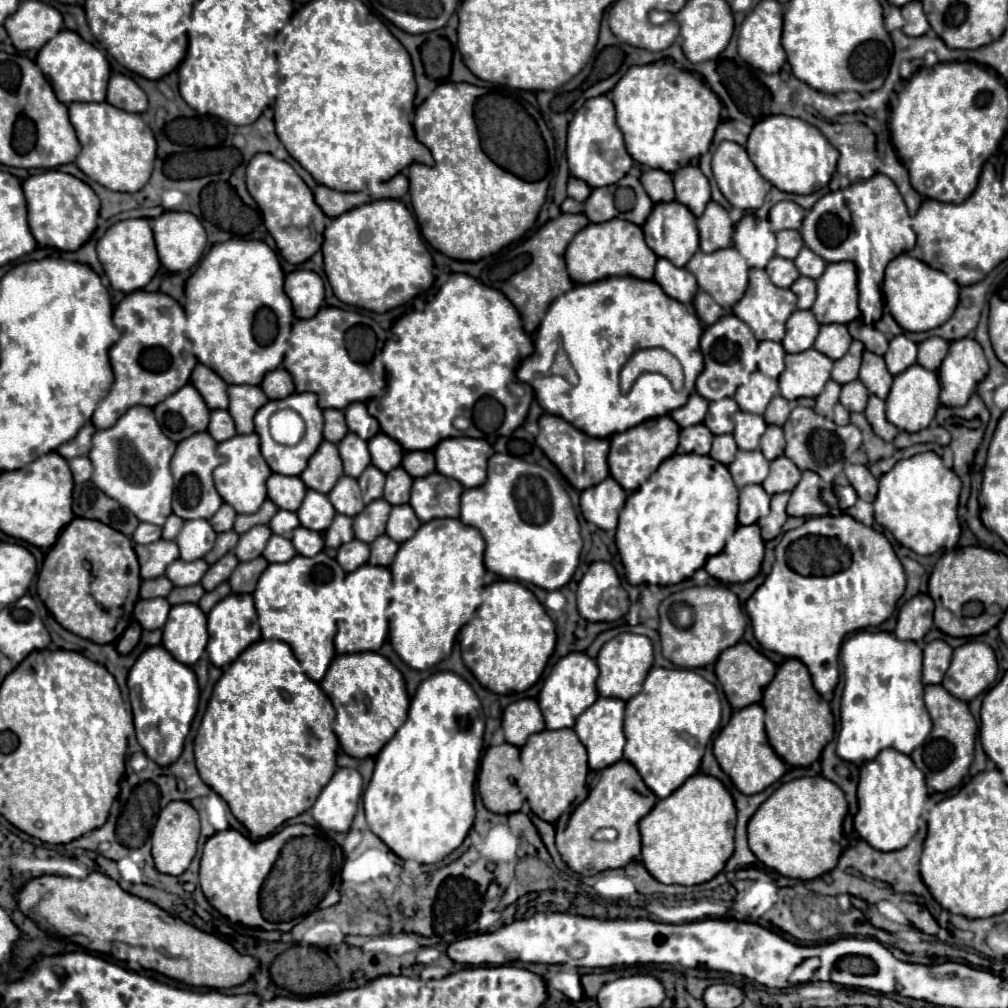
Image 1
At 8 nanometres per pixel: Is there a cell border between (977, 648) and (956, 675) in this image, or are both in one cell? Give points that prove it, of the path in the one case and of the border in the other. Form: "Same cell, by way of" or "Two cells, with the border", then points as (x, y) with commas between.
Same cell, by way of (982, 662), (960, 677)

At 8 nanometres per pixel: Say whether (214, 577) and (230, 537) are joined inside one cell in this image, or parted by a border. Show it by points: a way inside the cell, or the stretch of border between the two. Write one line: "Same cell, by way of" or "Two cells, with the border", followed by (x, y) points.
Two cells, with the border (209, 565), (213, 565), (215, 562), (218, 562), (221, 558), (224, 558), (225, 554), (234, 551)

